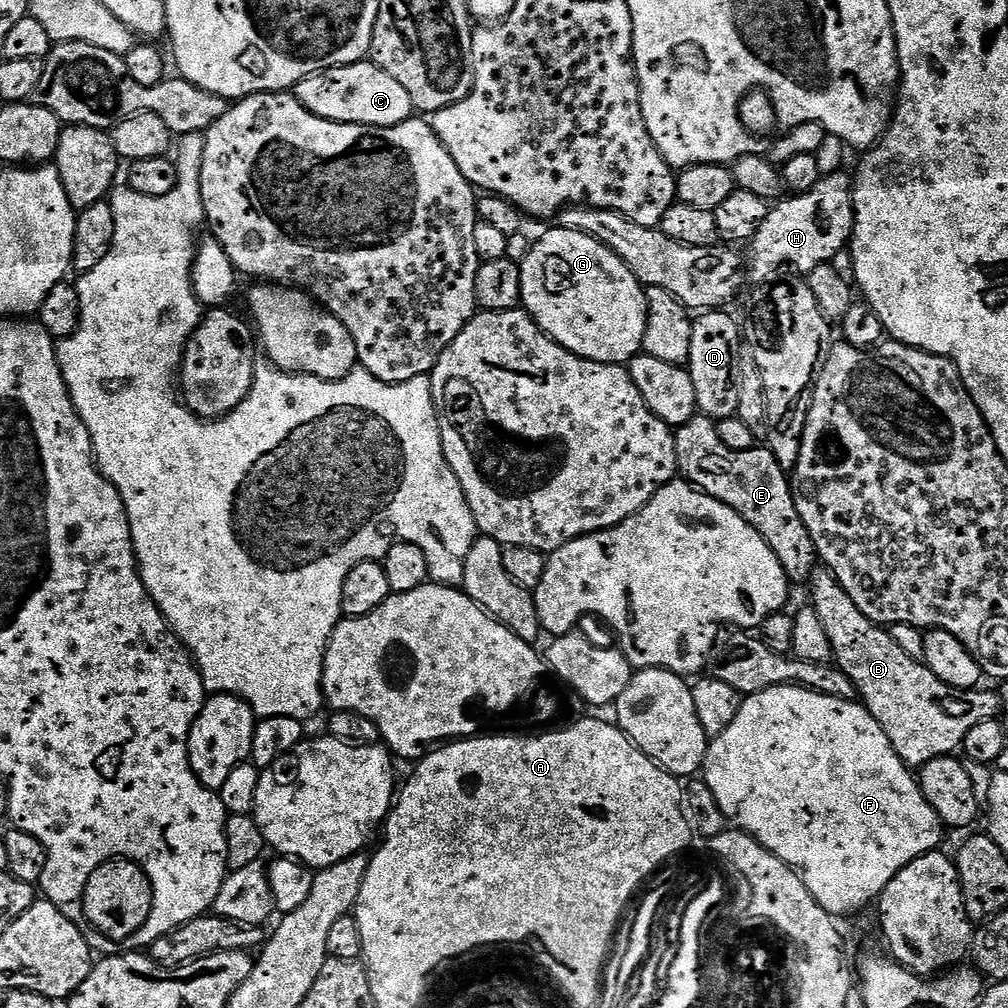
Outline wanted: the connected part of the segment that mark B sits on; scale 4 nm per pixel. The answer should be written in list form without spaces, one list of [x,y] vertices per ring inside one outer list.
[[[827,570],[813,572],[810,577],[811,584],[811,603],[818,610],[818,619],[822,622],[822,626],[830,638],[835,667],[843,670],[846,678],[850,678],[850,682],[854,682],[857,697],[867,708],[869,714],[876,719],[878,726],[882,726],[886,738],[890,738],[890,746],[894,746],[898,758],[902,758],[902,762],[907,768],[919,770],[925,764],[929,764],[931,760],[937,760],[939,756],[952,756],[955,748],[957,751],[963,745],[966,733],[973,726],[978,726],[978,722],[995,720],[999,717],[1000,698],[995,691],[980,692],[979,687],[946,686],[946,682],[942,682],[942,678],[938,678],[938,674],[929,670],[927,664],[906,654],[906,650],[902,650],[902,646],[898,646],[898,642],[894,642],[891,631],[877,626],[873,620],[866,618],[866,614],[862,614],[862,610],[858,610],[858,606],[854,606],[850,594],[846,594],[846,590],[842,590],[842,586],[834,578],[832,572]]]

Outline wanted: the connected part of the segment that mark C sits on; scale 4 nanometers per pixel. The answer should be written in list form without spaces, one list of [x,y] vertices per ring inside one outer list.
[[[361,62],[344,64],[340,68],[328,68],[313,76],[302,78],[294,89],[296,101],[310,114],[326,118],[330,122],[361,124],[362,126],[398,126],[398,122],[413,119],[414,109],[410,94],[395,78],[377,64]]]

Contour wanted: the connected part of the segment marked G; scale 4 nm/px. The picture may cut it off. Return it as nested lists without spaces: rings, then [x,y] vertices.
[[[553,226],[539,241],[533,243],[526,258],[519,264],[522,290],[520,298],[523,311],[531,316],[549,338],[570,350],[583,360],[603,364],[627,365],[629,360],[641,355],[648,321],[648,298],[645,285],[629,270],[626,262],[618,258],[602,242],[578,230]]]

